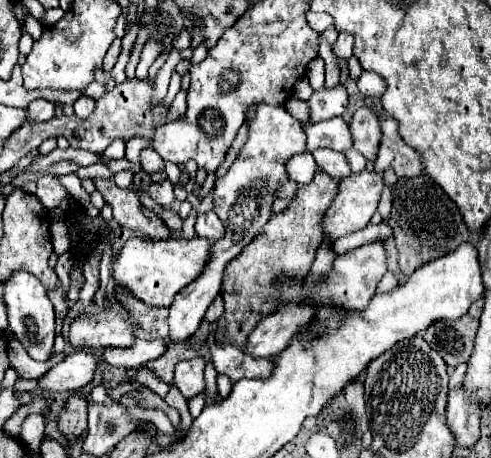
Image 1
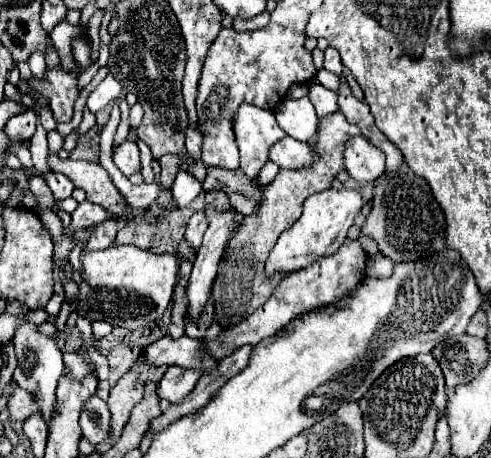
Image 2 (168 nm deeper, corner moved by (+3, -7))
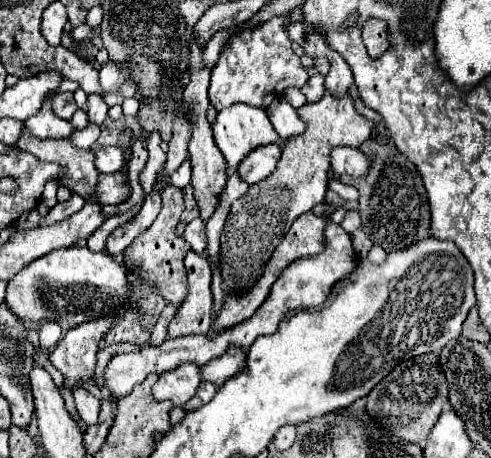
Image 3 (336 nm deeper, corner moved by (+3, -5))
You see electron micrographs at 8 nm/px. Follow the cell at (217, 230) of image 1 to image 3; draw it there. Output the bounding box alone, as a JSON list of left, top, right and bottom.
[185,218,207,254]

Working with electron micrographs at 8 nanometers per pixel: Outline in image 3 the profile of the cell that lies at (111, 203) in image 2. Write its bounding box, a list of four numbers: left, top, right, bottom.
[17,132,101,198]

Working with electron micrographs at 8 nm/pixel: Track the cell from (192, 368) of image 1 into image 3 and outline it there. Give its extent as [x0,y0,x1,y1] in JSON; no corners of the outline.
[153,364,201,406]

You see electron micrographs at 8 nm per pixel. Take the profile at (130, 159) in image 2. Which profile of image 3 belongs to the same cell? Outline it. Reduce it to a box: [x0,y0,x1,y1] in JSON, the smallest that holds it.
[95,146,125,174]

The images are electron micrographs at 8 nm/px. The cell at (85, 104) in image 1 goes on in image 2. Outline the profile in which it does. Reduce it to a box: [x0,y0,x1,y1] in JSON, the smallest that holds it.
[87,76,121,112]

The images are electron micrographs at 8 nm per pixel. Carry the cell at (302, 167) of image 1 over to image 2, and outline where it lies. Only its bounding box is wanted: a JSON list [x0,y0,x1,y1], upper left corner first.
[253,164,277,186]

